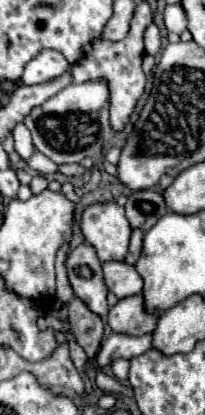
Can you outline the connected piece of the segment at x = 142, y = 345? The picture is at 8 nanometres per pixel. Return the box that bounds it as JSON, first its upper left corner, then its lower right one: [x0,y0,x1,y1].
[96,333,152,369]

